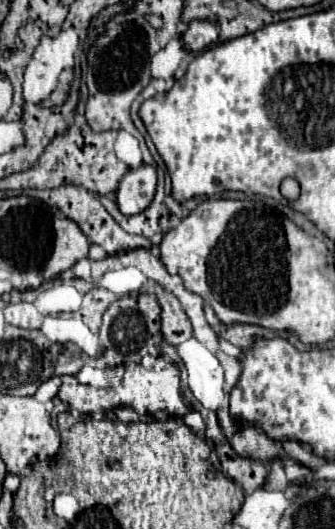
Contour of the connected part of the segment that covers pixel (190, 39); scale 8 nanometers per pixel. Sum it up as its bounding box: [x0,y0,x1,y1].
[181,20,219,54]

